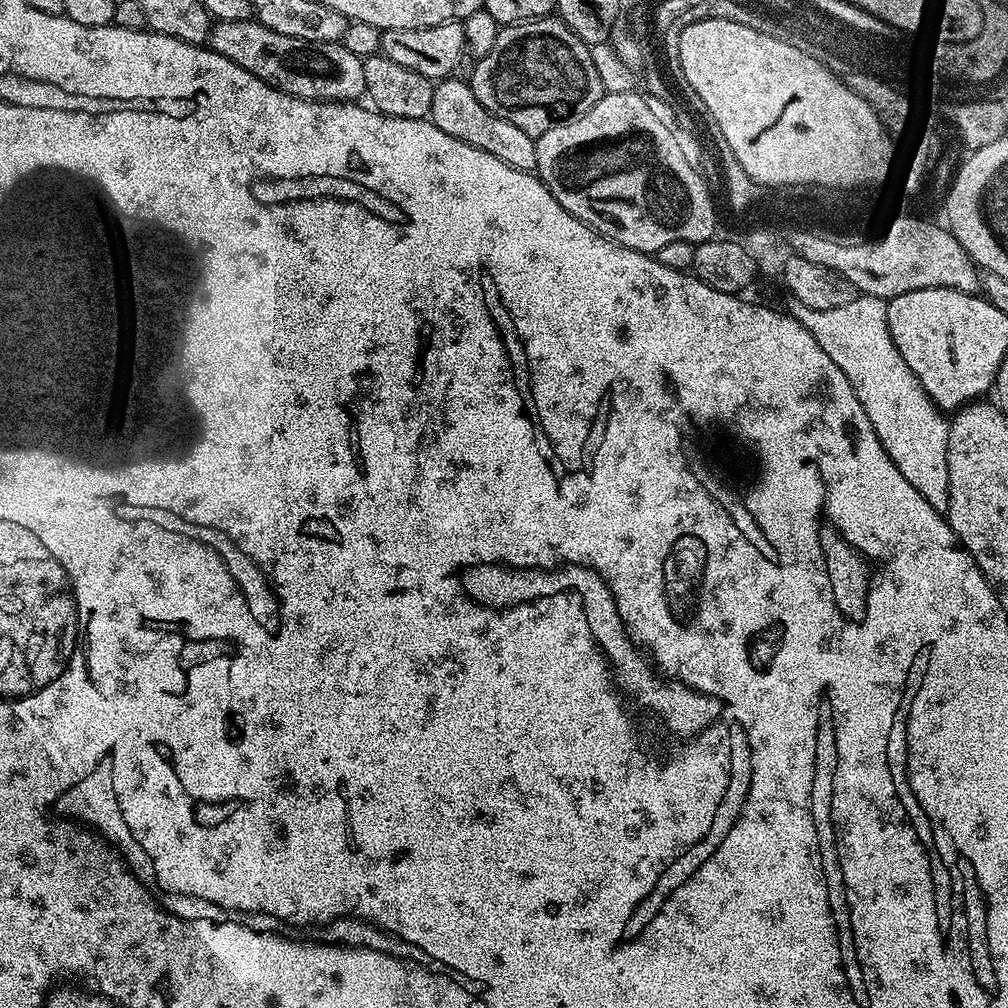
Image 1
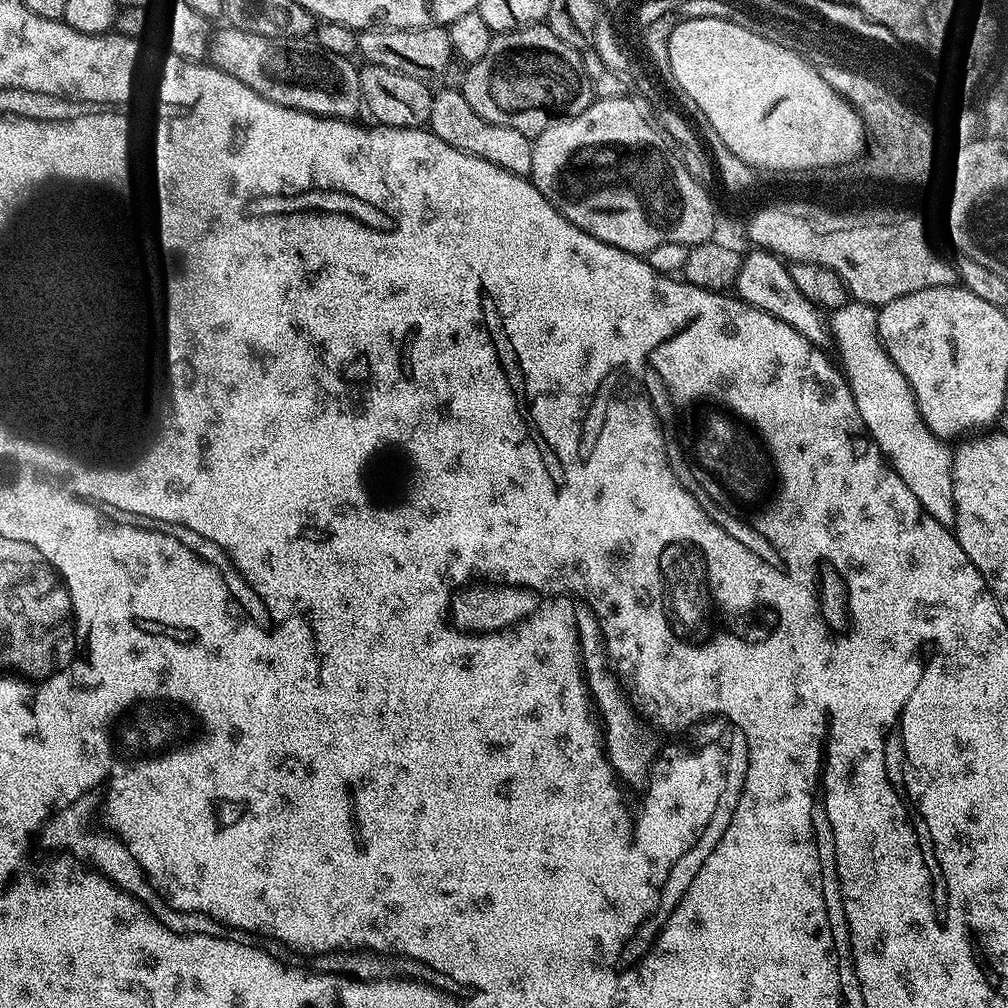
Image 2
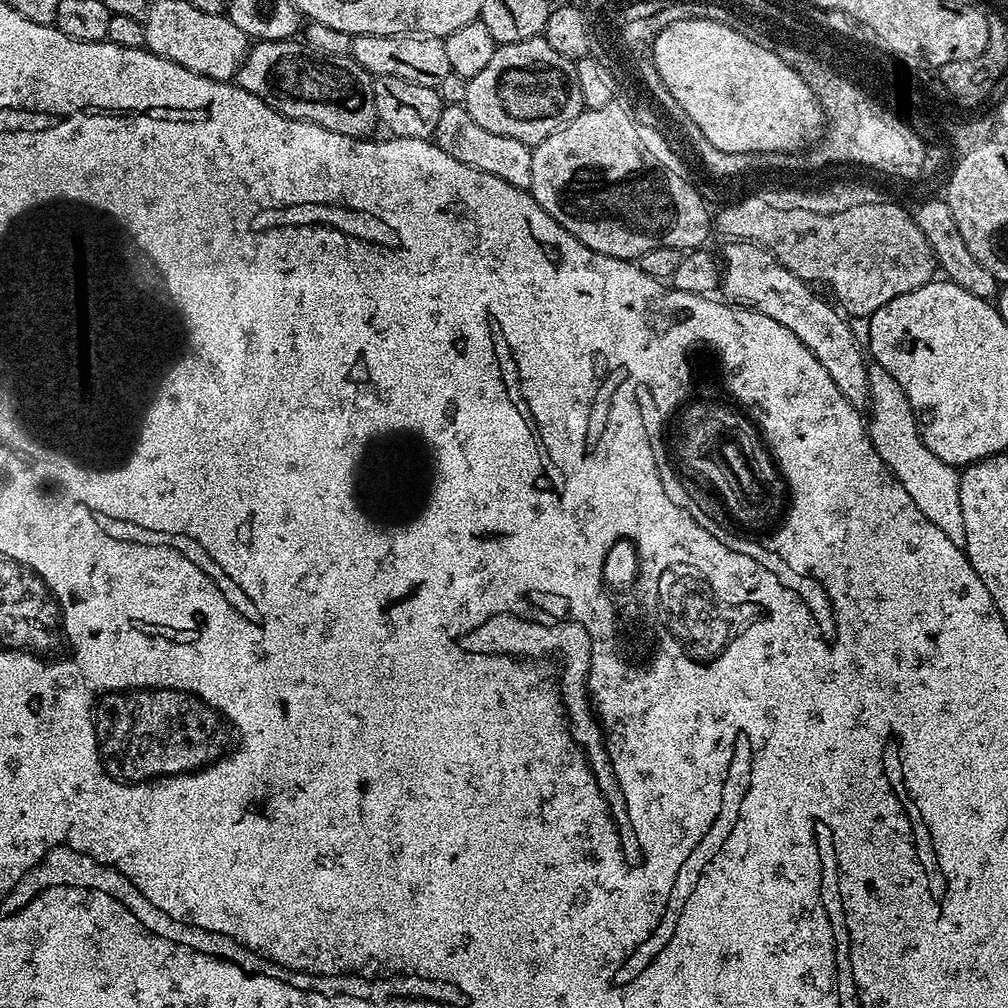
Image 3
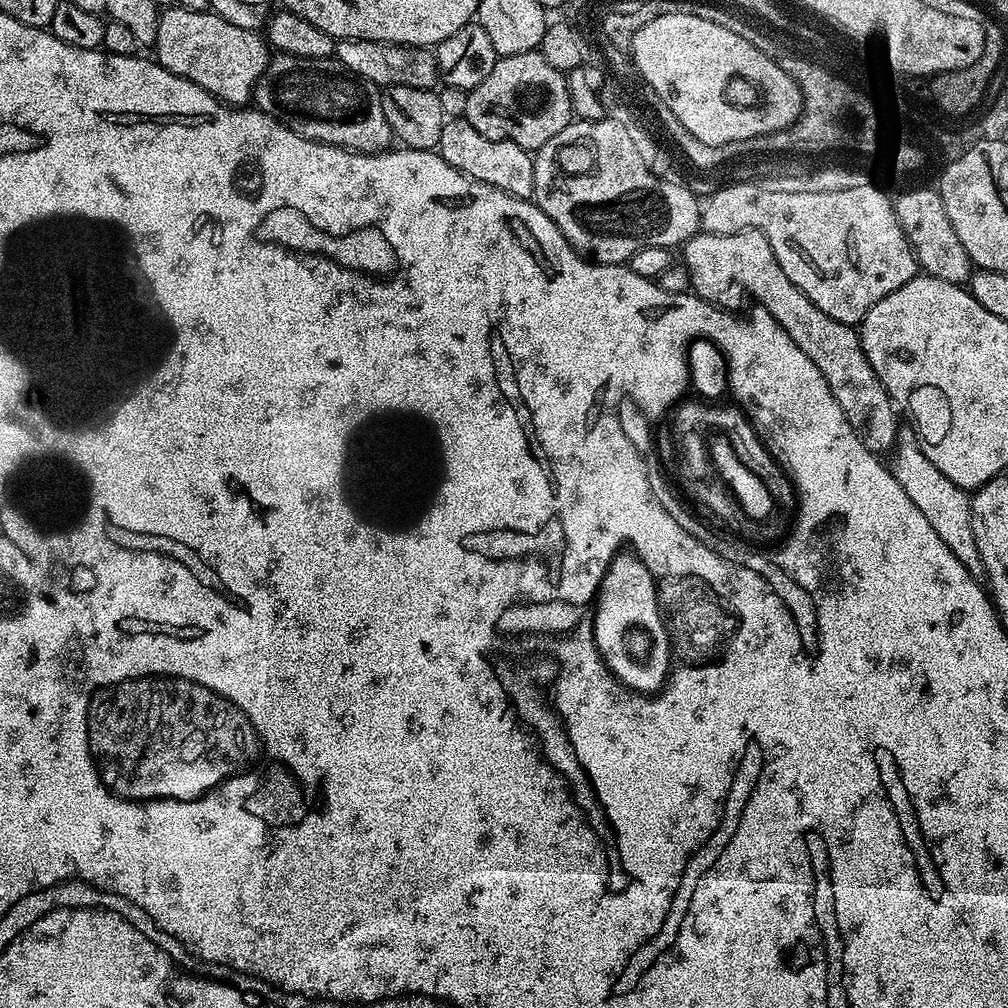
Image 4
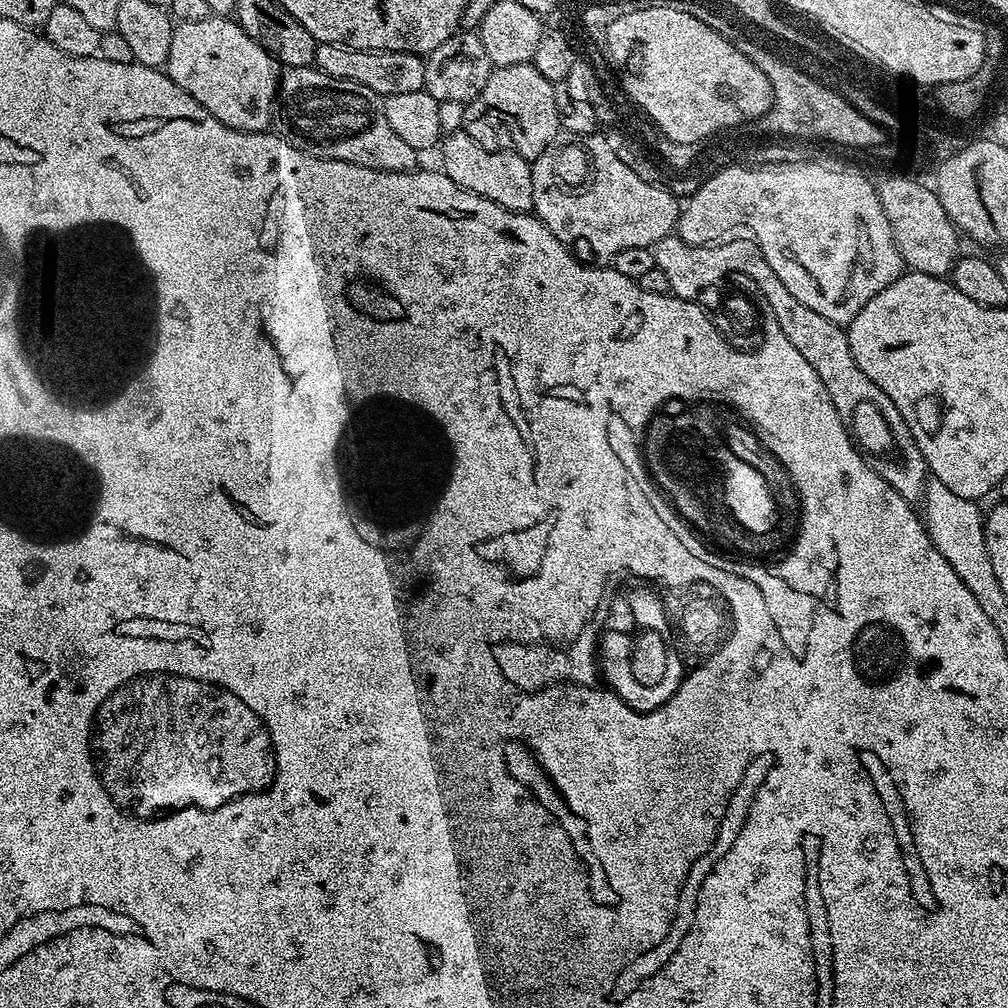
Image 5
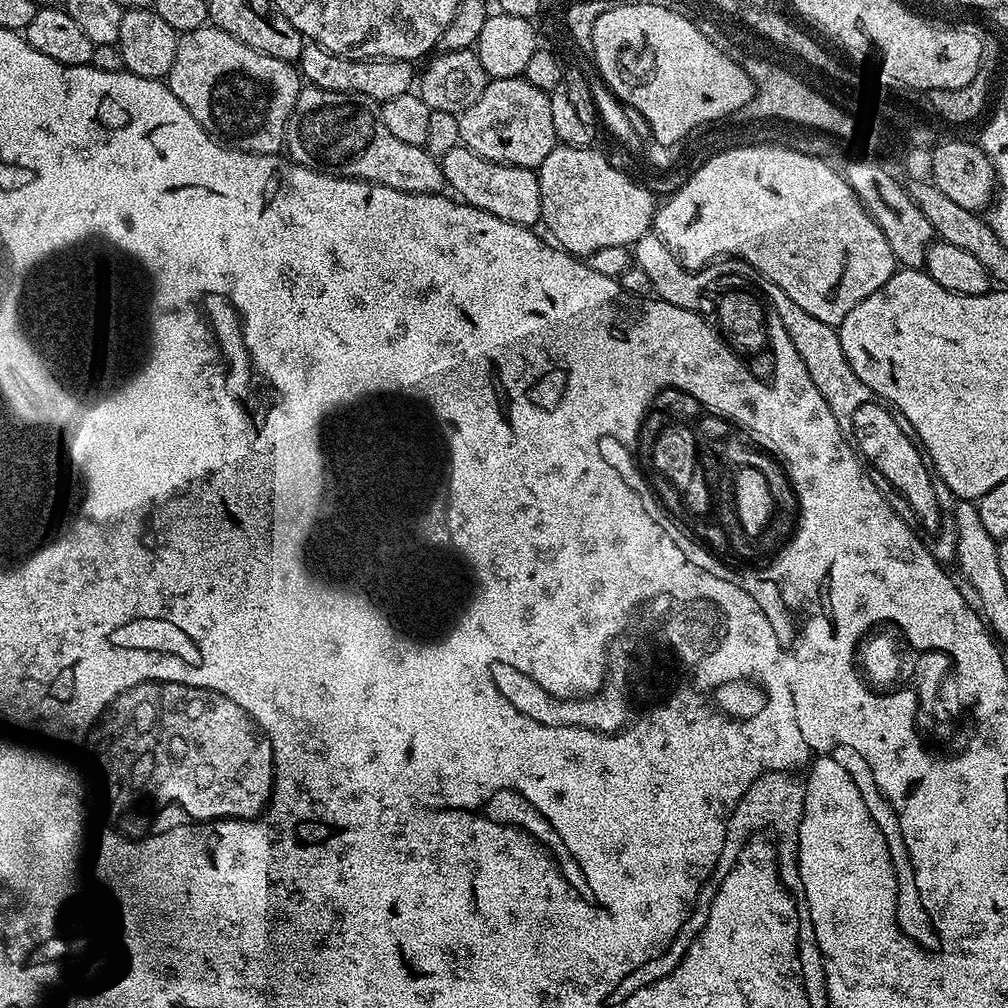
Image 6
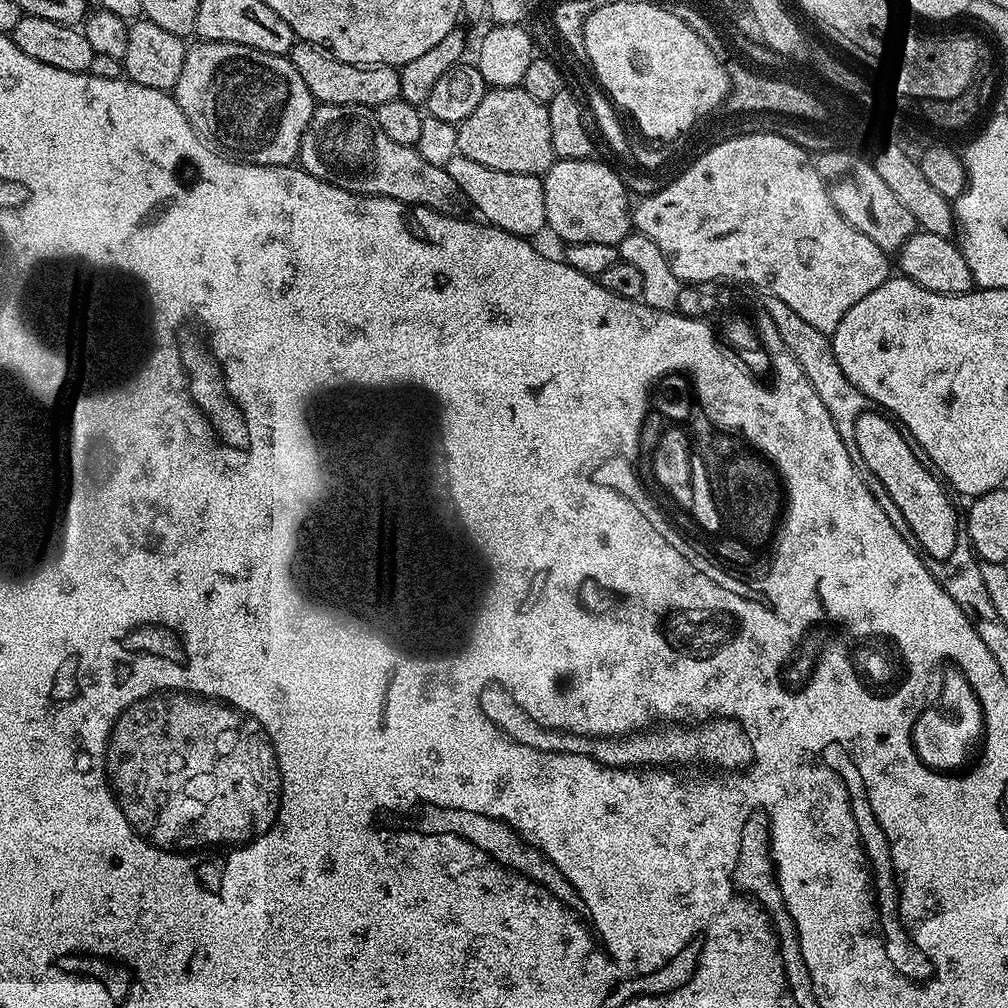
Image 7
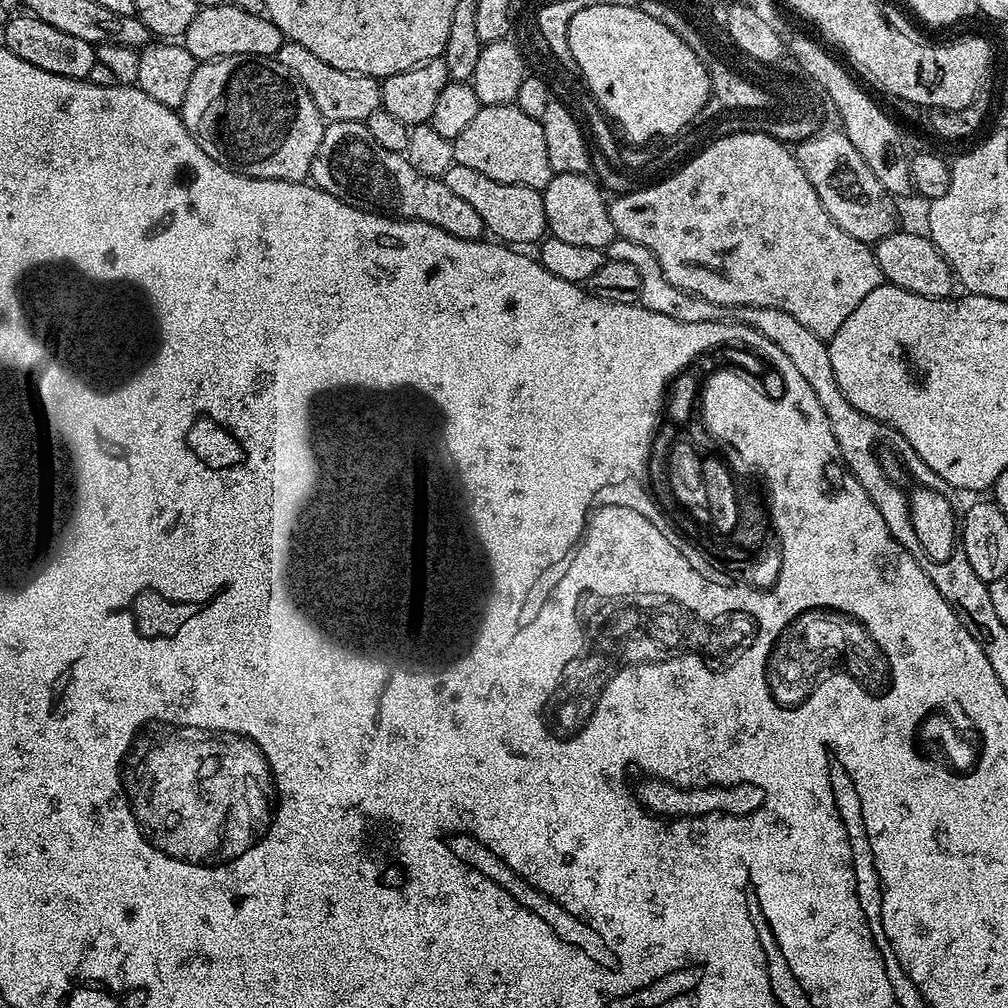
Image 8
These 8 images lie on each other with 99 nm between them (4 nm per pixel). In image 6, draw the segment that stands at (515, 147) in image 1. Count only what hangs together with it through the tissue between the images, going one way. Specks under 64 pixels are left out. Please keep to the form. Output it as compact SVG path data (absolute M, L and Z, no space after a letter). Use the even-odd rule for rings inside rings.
M464 144L458 145L454 150L446 150L439 161L445 185L449 189L453 188L451 191L463 203L478 210L486 210L486 214L494 214L494 218L502 218L511 224L536 226L541 223L542 190L540 177L533 169L487 160L474 154L474 150Z

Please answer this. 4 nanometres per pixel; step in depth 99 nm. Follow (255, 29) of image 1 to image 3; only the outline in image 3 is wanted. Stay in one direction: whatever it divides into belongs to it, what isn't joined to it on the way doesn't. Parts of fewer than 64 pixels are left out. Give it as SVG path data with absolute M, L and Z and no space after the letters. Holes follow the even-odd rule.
M299 39L255 41L244 55L244 61L240 64L234 80L240 87L262 98L266 106L270 106L286 118L314 122L326 130L334 130L334 134L361 138L371 137L375 133L372 131L378 128L372 89L373 77L368 75L367 70L357 68L356 61L348 56L327 56L315 48L308 47L307 43Z

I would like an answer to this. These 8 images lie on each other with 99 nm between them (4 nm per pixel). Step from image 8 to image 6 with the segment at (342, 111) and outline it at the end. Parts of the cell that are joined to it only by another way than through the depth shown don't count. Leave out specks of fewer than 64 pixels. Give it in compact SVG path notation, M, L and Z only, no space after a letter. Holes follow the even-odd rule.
M305 43L298 61L298 71L313 88L334 90L335 92L351 92L374 98L383 102L390 98L398 98L398 94L413 91L418 80L418 72L411 60L386 60L383 58L361 58L351 60L348 56L339 56L327 52L320 44Z

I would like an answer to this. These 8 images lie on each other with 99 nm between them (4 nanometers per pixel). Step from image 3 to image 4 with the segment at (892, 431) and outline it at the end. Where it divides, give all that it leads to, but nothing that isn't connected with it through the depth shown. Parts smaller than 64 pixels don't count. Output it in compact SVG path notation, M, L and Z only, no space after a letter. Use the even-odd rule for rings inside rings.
M904 426L897 431L896 443L890 452L891 456L890 467L894 478L898 486L906 490L910 502L914 502L918 510L922 510L926 522L934 526L938 538L942 538L942 542L950 546L950 554L954 554L954 558L958 558L958 562L962 562L962 566L966 566L966 570L970 570L972 576L983 577L984 567L982 558L978 554L978 542L974 542L972 502L969 493L965 489L954 486L954 482L950 482L950 478L946 478L946 474L942 474L942 470L938 470L938 466L934 466L934 462L930 462L926 454L922 454L920 442L916 439L916 433L911 427Z

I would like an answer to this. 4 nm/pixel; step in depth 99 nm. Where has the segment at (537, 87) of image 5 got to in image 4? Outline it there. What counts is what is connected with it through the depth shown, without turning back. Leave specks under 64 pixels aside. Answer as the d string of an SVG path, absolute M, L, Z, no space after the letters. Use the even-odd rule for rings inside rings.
M539 50L499 57L494 70L468 92L464 116L486 138L512 140L518 146L535 150L573 123L568 77L550 66Z

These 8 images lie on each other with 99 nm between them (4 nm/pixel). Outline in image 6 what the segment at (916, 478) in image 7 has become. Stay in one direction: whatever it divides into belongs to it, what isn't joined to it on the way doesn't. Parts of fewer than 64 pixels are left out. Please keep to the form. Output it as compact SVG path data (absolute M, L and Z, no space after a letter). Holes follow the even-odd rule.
M881 403L878 406L859 407L858 414L852 420L850 440L857 453L876 468L878 474L883 474L894 487L902 490L902 498L906 498L911 506L913 517L917 521L920 519L928 528L936 528L940 524L940 500L932 485L934 476L926 463L925 453L918 447L917 441L910 436L908 440L907 435L905 425L897 419L893 409Z

